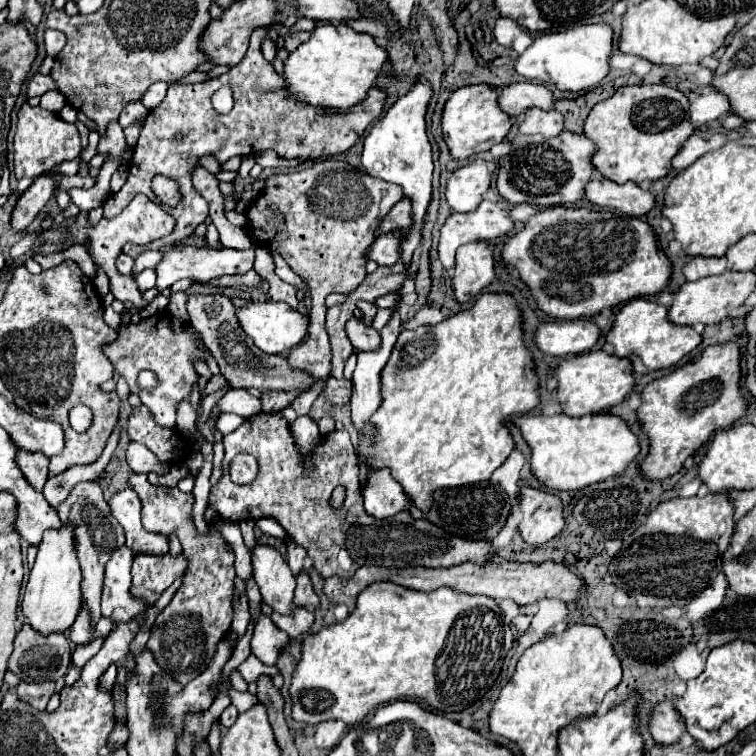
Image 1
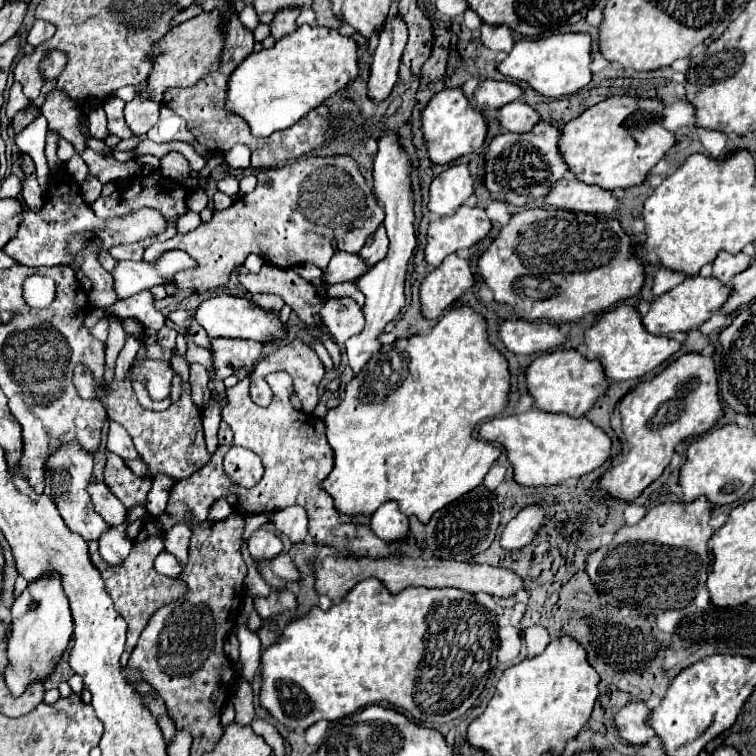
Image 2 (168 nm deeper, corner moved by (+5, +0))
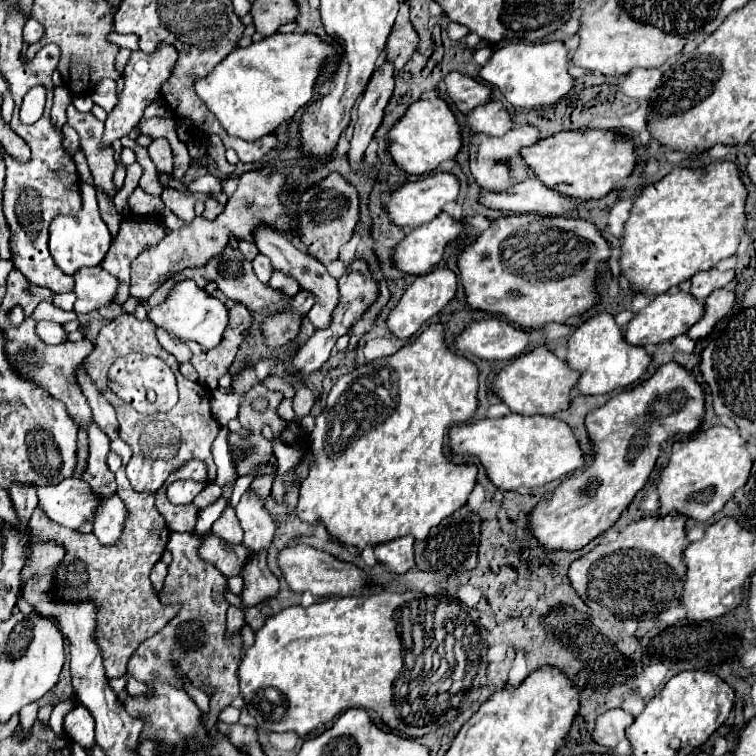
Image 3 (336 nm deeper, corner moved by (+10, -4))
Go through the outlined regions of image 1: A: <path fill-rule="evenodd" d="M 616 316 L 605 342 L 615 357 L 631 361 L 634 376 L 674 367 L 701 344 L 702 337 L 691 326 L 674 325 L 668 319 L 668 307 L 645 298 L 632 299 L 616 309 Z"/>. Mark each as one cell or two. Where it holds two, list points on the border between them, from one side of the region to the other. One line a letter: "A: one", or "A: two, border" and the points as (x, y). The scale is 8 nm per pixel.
A: one

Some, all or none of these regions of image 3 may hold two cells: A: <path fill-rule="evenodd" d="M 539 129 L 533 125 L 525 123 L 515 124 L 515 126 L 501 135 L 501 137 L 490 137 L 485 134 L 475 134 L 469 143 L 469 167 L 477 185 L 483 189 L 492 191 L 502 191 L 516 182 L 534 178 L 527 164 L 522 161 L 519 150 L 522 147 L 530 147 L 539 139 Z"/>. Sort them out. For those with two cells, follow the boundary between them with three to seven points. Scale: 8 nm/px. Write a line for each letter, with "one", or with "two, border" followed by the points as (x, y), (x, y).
A: one

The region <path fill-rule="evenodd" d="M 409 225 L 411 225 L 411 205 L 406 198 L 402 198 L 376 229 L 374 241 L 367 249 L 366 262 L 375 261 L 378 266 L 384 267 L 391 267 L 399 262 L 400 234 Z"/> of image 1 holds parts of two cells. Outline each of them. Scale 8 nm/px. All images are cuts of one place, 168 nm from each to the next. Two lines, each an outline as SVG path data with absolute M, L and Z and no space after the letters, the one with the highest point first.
M402 198L402 201L395 204L389 214L382 219L374 233L374 238L380 237L384 233L405 230L409 225L411 225L411 205L406 198Z
M402 230L394 233L384 233L374 238L372 245L367 249L366 262L375 261L378 266L391 267L399 262L399 244Z

